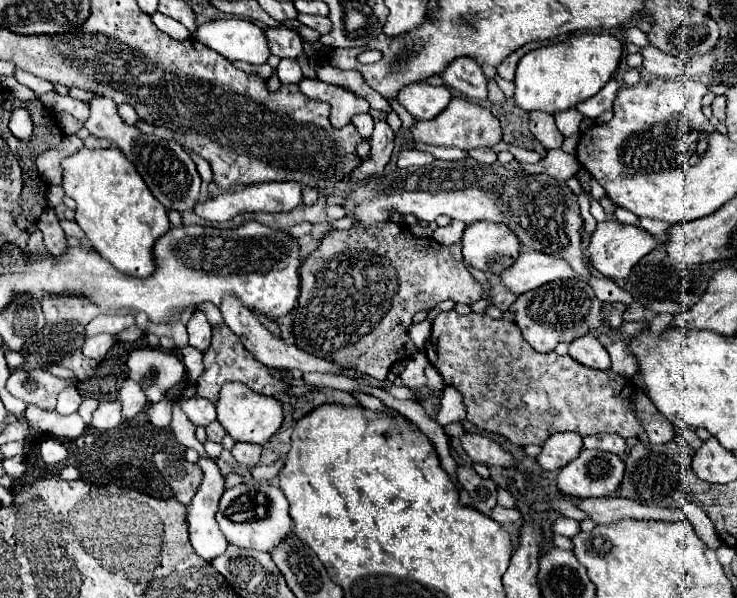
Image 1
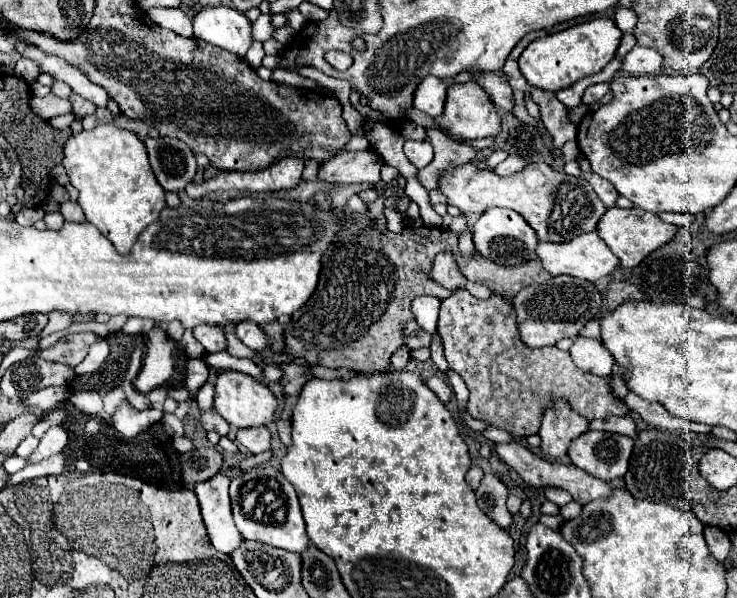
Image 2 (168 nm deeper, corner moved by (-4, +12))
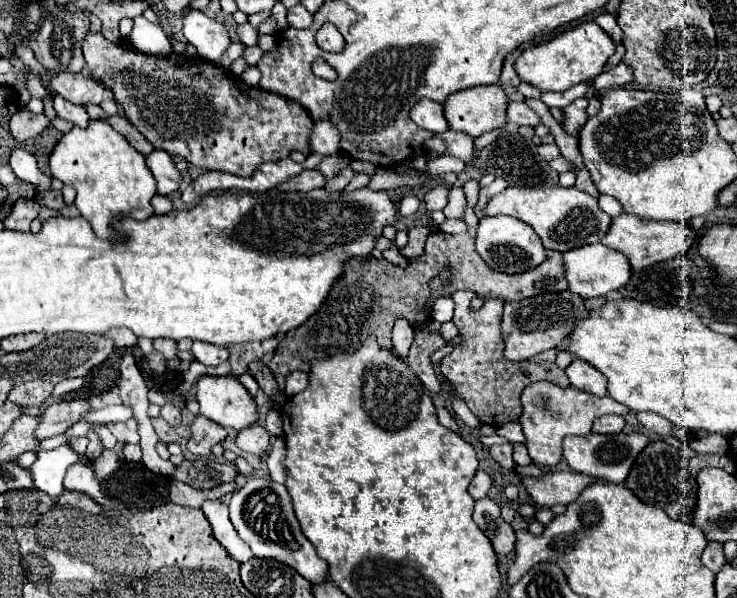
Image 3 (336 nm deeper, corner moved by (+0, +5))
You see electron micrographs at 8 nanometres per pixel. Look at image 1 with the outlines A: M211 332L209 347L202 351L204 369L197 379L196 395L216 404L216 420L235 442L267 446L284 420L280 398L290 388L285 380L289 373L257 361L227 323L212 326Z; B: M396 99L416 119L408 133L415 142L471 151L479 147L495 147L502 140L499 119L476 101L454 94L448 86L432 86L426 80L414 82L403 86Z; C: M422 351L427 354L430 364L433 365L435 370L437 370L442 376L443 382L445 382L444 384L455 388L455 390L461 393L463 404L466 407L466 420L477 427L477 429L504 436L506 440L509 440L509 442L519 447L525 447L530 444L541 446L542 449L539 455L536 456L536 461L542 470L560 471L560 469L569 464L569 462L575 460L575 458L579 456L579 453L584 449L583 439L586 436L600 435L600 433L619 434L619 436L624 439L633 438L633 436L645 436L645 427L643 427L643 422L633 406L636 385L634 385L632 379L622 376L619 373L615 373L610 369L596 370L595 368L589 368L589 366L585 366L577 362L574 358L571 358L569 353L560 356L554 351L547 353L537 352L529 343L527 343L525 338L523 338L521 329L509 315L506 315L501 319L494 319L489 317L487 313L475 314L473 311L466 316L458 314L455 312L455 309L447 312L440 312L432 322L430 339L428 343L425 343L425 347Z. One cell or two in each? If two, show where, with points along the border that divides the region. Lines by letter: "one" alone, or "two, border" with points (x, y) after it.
A: two, border (279, 399), (260, 393), (240, 381), (233, 380), (227, 382), (219, 390), (216, 403)
B: two, border (454, 94), (447, 105), (432, 118), (416, 120)
C: two, border (583, 437), (572, 431), (556, 432), (542, 446)

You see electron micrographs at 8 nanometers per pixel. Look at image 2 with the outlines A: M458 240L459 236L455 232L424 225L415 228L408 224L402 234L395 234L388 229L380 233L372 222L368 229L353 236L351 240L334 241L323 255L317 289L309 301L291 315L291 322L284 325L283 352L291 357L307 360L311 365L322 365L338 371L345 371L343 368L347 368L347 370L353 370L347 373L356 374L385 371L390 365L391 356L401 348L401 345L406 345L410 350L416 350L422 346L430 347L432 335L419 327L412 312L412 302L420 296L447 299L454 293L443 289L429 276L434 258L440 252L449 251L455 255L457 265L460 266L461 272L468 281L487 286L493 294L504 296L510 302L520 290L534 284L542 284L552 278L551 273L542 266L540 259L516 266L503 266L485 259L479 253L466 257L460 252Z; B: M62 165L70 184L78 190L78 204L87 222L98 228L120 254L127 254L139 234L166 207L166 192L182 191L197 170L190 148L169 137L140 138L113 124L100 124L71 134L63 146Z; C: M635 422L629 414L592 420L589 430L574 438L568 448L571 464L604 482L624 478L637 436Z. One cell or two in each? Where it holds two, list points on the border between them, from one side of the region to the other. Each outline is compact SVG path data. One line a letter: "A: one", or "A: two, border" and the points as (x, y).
A: one
B: two, border (143, 139), (142, 142), (147, 150), (150, 167), (157, 182), (166, 191)
C: two, border (589, 429), (629, 435), (633, 439)

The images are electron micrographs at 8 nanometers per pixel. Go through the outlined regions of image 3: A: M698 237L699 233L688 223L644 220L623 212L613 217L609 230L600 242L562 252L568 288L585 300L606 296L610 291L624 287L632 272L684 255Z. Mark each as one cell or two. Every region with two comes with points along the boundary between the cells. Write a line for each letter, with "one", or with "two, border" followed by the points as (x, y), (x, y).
A: two, border (599, 242), (614, 250), (618, 250), (626, 258), (632, 271)

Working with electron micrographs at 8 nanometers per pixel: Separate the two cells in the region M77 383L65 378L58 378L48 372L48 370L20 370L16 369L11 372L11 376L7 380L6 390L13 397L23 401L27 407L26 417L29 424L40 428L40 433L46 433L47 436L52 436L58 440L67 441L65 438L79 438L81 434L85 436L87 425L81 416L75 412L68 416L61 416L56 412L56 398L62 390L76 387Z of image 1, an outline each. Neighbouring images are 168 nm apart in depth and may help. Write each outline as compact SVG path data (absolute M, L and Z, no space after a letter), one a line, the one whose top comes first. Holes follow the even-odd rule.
M20 370L11 372L6 390L26 405L37 406L40 410L56 411L56 398L62 390L76 387L77 383L58 378L48 370Z
M28 405L27 420L32 426L40 428L40 433L46 433L58 440L67 441L65 438L79 438L85 436L87 425L81 416L75 412L68 416L61 416L56 411L40 410L37 406Z

